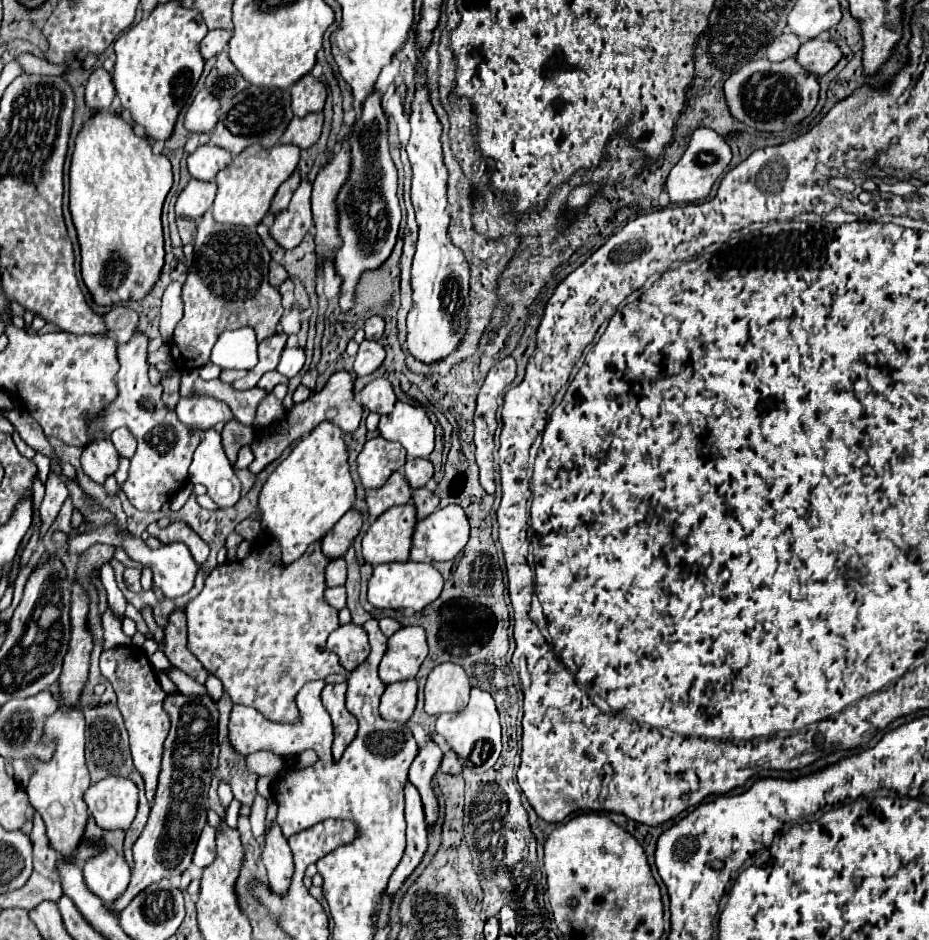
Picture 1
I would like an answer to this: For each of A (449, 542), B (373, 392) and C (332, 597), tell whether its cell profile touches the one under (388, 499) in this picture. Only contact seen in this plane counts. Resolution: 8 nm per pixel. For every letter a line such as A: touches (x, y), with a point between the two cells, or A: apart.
A: apart
B: apart
C: apart

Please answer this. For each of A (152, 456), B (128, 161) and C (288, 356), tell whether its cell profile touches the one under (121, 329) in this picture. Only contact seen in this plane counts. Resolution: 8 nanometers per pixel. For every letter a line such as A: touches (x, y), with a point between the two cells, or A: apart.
A: touches (129, 338)
B: touches (115, 304)
C: apart

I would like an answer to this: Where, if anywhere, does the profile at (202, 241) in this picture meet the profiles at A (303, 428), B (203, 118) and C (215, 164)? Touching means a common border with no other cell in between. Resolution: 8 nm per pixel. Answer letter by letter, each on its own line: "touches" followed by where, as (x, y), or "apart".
A: apart
B: apart
C: apart

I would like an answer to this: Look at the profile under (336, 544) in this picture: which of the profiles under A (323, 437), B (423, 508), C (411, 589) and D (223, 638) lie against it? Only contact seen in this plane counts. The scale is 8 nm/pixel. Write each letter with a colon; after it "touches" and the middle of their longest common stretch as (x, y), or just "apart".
A: touches (335, 523)
B: apart
C: apart
D: touches (323, 552)

